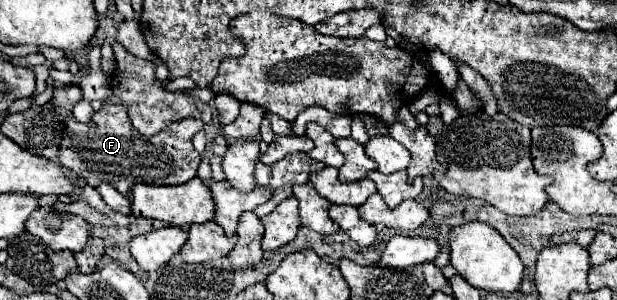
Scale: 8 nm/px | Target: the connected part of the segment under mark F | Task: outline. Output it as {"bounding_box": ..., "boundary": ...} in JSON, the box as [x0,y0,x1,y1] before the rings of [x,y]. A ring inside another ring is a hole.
{"bounding_box":[58,104,204,194],"boundary":[[[104,104],[94,112],[88,124],[80,124],[74,118],[66,120],[62,148],[58,152],[60,164],[68,170],[74,170],[90,186],[100,184],[102,180],[112,184],[120,194],[130,192],[132,184],[182,184],[192,180],[197,174],[201,162],[200,154],[192,148],[192,136],[200,132],[204,124],[198,120],[180,120],[172,128],[146,138],[130,124],[128,112],[118,104]],[[166,154],[166,156],[164,156]],[[168,166],[168,168],[166,168]],[[180,180],[180,182],[178,182]]]}

